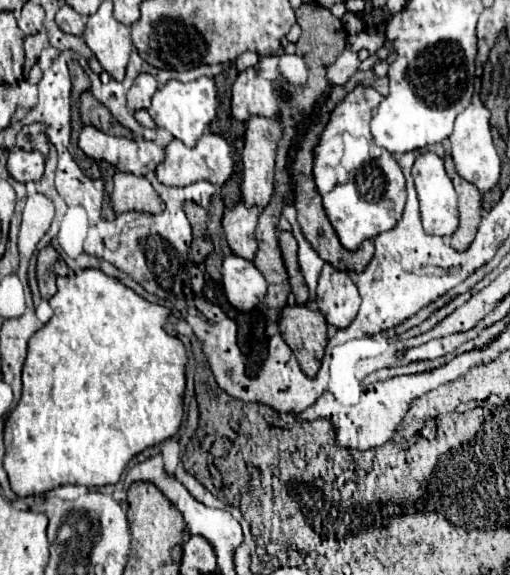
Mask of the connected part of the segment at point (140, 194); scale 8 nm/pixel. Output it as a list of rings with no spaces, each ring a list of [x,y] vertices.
[[[117,172],[113,180],[115,188],[111,192],[111,206],[117,214],[131,210],[145,214],[161,214],[161,210],[165,210],[165,204],[145,176]]]

